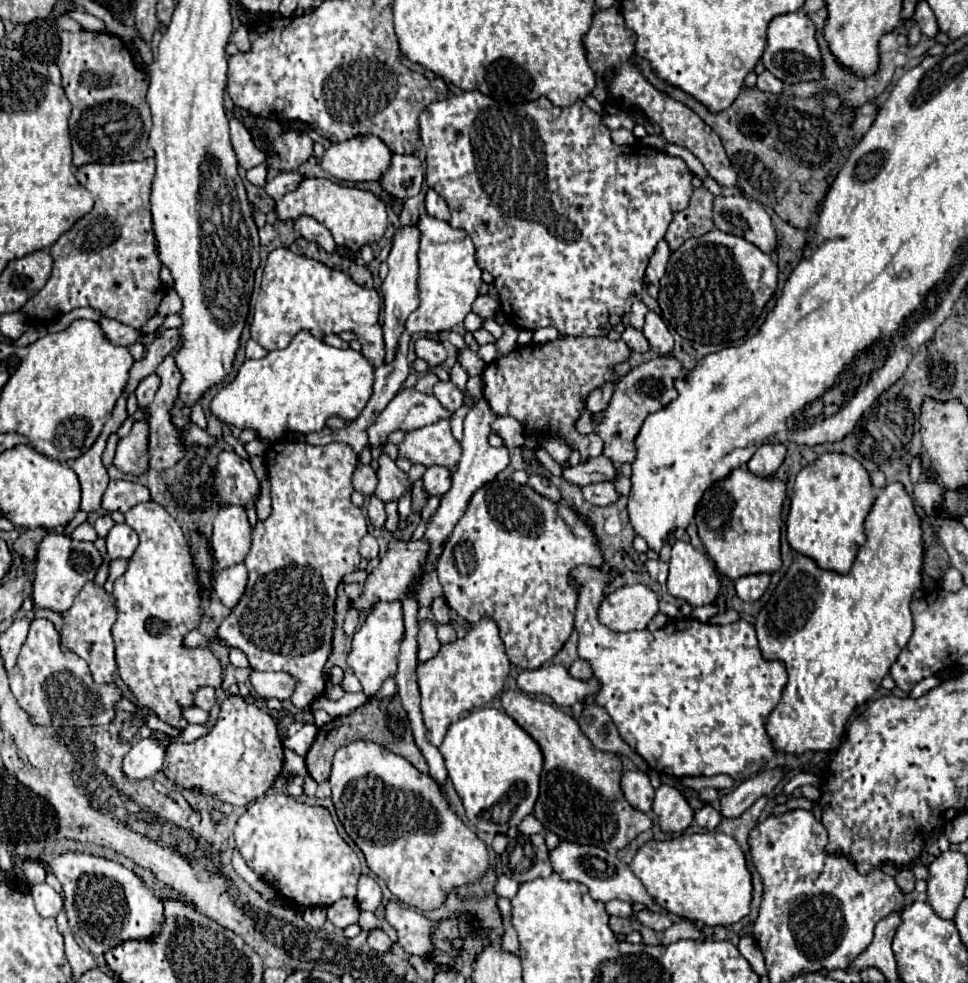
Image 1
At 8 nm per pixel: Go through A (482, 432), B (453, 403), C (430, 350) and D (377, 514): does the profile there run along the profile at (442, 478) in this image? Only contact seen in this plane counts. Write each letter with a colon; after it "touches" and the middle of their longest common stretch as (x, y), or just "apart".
A: touches (449, 486)
B: apart
C: apart
D: apart

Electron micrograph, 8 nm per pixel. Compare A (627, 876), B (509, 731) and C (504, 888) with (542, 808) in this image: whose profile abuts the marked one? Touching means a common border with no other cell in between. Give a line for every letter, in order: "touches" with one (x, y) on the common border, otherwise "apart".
A: touches (588, 844)
B: touches (540, 751)
C: apart

